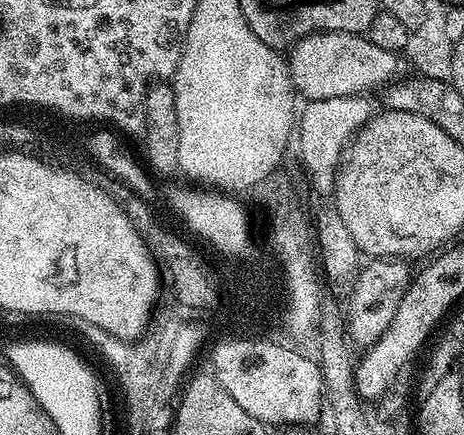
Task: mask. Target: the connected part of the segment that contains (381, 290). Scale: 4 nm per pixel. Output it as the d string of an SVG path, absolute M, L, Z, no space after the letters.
M370 258L357 269L352 280L354 289L350 292L350 309L344 312L348 336L354 344L372 345L388 330L396 314L396 306L400 306L412 279L410 268L409 263L398 258Z

